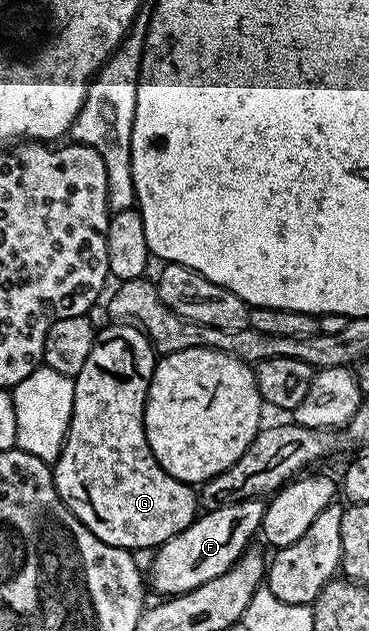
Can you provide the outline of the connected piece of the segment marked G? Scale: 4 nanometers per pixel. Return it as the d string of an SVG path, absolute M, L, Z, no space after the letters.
M119 321L113 327L101 326L96 333L94 349L86 357L86 365L74 376L74 409L68 435L52 467L52 480L58 497L106 545L136 551L140 547L161 547L170 537L182 533L198 518L198 491L193 484L183 483L158 465L148 444L144 428L144 403L152 374L158 362L156 348L139 327Z

